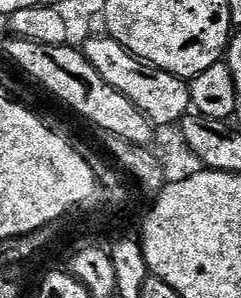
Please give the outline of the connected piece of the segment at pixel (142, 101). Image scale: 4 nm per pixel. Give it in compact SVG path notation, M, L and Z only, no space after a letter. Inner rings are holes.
M108 35L91 36L84 44L83 52L91 67L95 67L95 71L99 71L99 75L103 75L103 79L115 87L115 91L127 95L127 99L131 99L131 103L135 103L135 107L139 107L141 114L153 122L154 126L176 126L190 112L189 87L182 78L140 61L115 38Z

